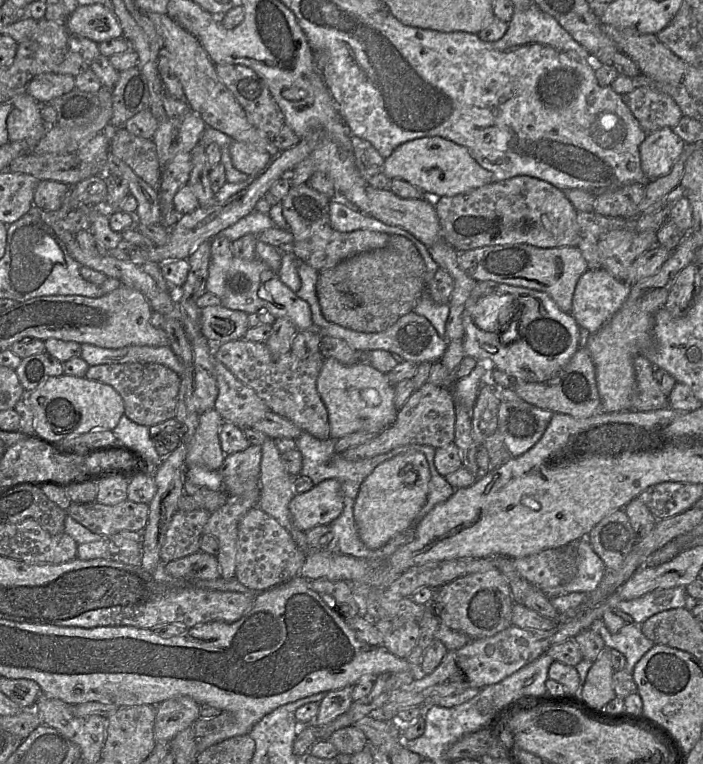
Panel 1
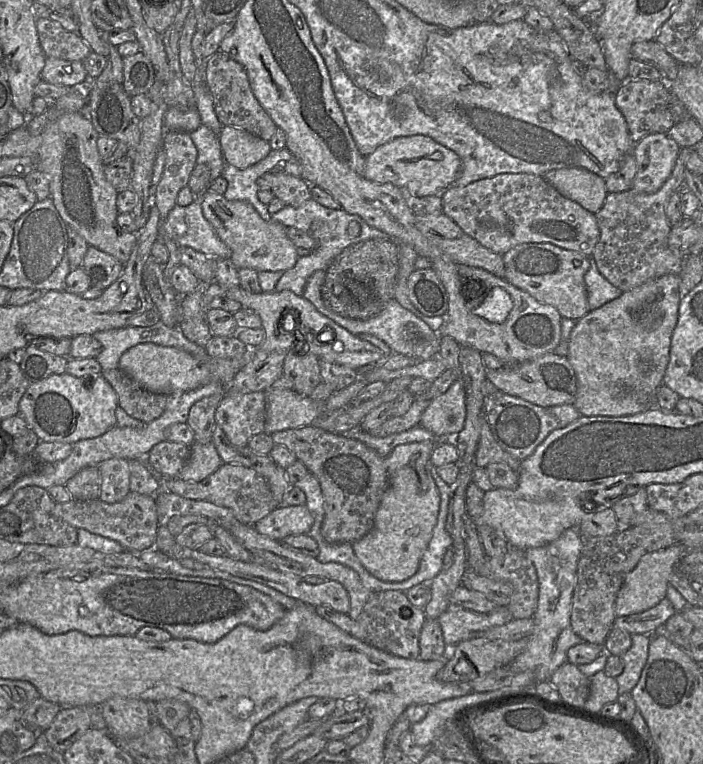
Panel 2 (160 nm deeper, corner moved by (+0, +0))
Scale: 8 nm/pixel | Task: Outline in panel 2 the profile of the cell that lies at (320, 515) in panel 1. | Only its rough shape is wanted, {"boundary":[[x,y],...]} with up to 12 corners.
{"boundary":[[307,505],[278,506],[254,525],[272,539],[308,534]]}

